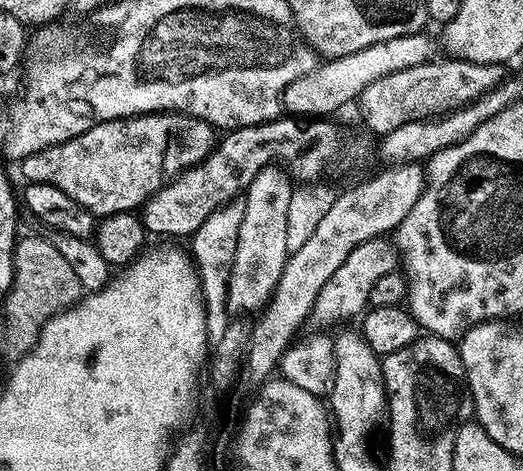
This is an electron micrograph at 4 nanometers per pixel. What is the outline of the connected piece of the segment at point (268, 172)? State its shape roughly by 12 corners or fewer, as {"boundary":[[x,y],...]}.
{"boundary":[[263,165],[228,279],[234,314],[267,305],[290,255],[294,182]]}

